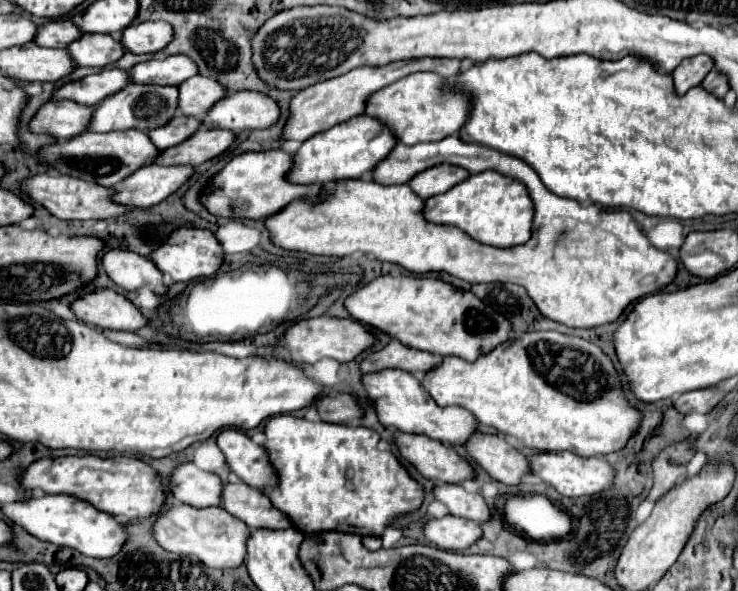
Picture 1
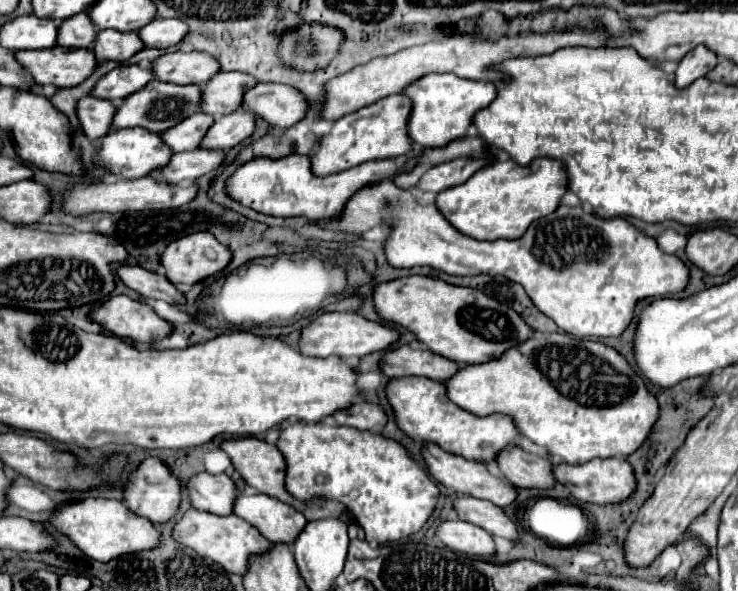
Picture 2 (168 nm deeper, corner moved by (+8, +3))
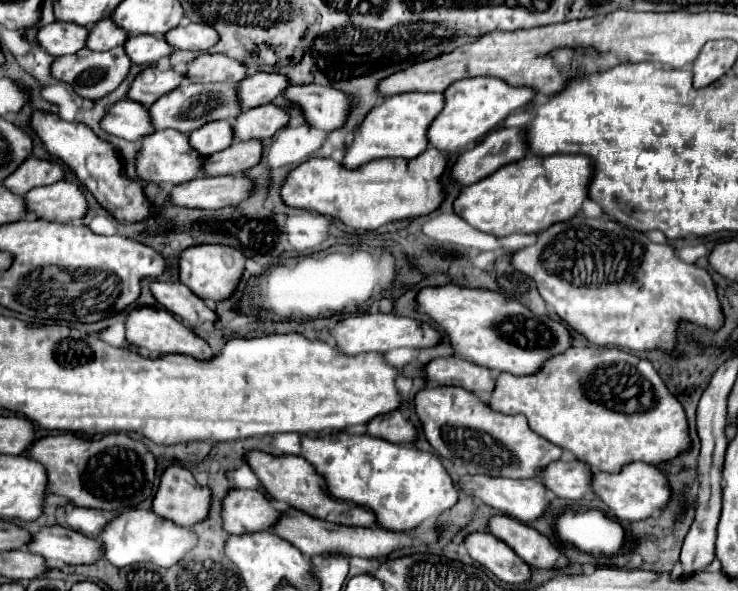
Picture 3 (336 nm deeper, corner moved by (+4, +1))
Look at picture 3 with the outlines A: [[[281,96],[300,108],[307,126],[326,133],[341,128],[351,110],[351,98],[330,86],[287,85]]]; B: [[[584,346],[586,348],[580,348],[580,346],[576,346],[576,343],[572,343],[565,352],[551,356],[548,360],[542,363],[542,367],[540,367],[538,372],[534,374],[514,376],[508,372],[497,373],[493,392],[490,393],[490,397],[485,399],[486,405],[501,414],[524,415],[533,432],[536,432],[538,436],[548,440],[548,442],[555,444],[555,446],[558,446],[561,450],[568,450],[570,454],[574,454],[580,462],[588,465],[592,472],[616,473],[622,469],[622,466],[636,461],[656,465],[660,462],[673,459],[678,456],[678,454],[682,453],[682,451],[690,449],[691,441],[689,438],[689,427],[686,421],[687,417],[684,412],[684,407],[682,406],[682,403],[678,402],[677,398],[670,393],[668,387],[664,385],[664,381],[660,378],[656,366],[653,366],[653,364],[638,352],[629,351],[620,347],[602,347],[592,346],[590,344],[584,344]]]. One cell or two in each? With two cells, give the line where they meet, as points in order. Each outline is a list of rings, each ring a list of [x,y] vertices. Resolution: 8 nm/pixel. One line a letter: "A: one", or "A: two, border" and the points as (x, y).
A: one
B: one

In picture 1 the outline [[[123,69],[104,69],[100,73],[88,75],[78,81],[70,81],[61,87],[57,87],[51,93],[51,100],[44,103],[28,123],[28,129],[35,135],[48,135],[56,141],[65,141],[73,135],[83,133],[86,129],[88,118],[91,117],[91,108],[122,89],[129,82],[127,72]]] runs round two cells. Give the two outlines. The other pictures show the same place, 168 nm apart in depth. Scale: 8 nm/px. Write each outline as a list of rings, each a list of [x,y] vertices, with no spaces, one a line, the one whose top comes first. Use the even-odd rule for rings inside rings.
[[[110,67],[78,81],[70,81],[57,87],[51,93],[51,100],[70,100],[92,108],[128,84],[127,72],[122,70]]]
[[[49,100],[44,103],[28,123],[35,135],[48,135],[56,141],[65,141],[73,135],[83,133],[91,107],[70,100]]]

